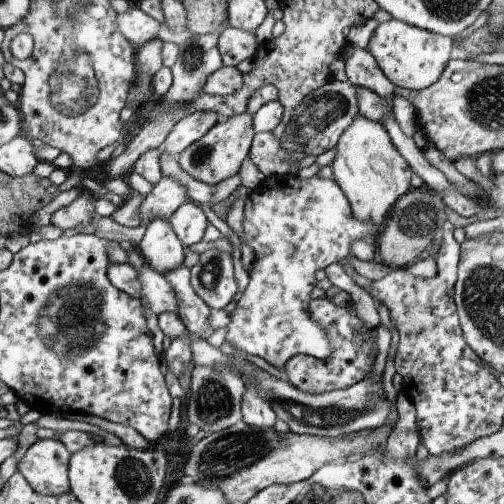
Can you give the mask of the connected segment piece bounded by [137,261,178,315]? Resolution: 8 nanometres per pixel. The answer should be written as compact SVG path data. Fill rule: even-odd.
M146 261L144 266L137 271L140 283L143 284L140 300L150 306L156 314L174 312L178 315L178 298L172 284L163 274L158 274Z

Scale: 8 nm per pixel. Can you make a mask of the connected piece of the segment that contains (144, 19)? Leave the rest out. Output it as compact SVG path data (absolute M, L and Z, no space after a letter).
M132 6L131 10L120 15L123 34L136 48L156 39L160 29L160 22L155 17L148 16L139 6Z

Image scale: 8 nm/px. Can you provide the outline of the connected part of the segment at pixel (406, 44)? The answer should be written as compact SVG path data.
M396 19L380 23L369 38L367 49L395 87L420 90L430 87L450 63L452 38L436 34Z

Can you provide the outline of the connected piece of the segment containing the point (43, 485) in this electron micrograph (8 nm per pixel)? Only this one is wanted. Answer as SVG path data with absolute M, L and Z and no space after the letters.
M38 439L18 462L17 470L42 496L71 492L71 451L62 440Z

